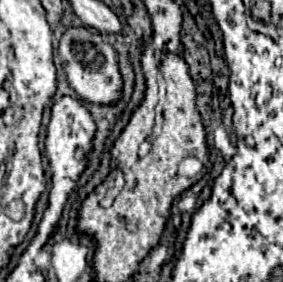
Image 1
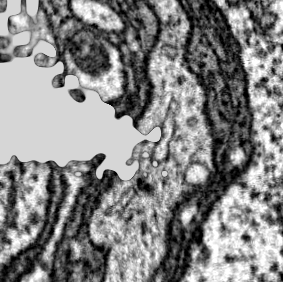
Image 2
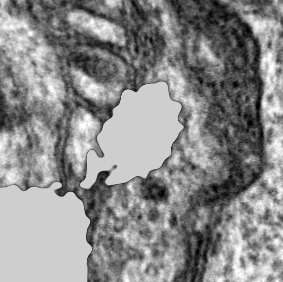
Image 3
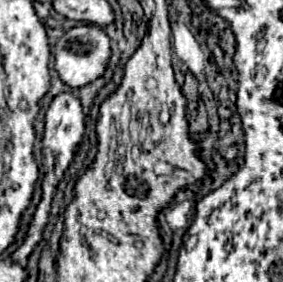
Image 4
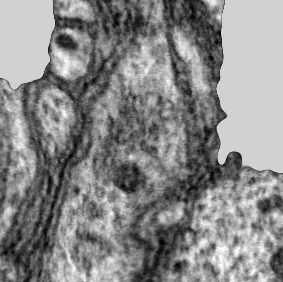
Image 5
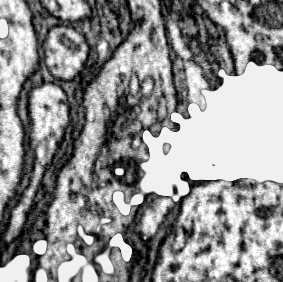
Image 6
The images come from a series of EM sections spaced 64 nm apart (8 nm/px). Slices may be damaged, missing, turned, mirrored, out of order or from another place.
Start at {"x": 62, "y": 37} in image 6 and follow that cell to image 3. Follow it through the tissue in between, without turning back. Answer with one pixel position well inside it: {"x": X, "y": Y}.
{"x": 102, "y": 77}

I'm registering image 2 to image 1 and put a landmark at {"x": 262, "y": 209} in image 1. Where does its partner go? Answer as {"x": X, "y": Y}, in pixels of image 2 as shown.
{"x": 278, "y": 219}

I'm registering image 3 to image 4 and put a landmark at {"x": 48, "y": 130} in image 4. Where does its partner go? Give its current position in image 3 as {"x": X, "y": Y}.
{"x": 63, "y": 137}

